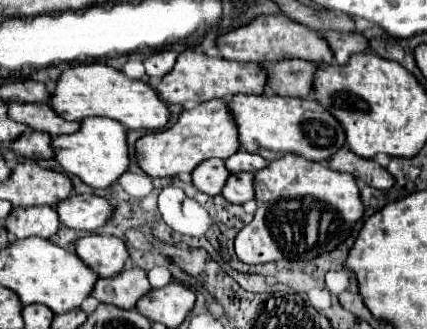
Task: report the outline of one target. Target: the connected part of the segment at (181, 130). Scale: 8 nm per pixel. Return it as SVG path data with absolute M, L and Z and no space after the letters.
M208 100L196 108L182 110L178 120L166 128L152 134L144 134L136 140L136 162L152 178L178 176L182 172L192 172L196 164L208 158L226 160L240 148L236 136L236 124L226 108L226 100Z

